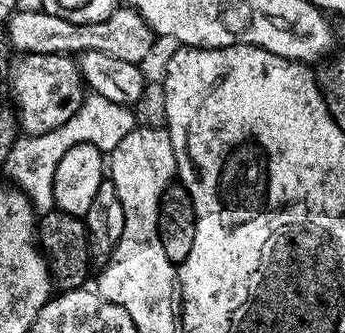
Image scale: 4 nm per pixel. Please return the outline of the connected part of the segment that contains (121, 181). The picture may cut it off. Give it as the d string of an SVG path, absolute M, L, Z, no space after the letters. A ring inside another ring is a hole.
M137 125L109 154L107 171L115 188L123 189L120 200L127 197L125 217L131 209L131 221L159 221L161 195L177 175L173 143L166 128Z

